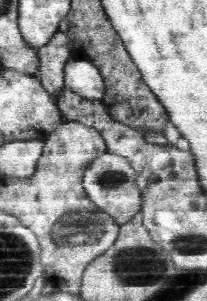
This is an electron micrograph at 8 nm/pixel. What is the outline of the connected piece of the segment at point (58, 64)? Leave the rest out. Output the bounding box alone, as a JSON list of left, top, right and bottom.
[36,33,73,107]

